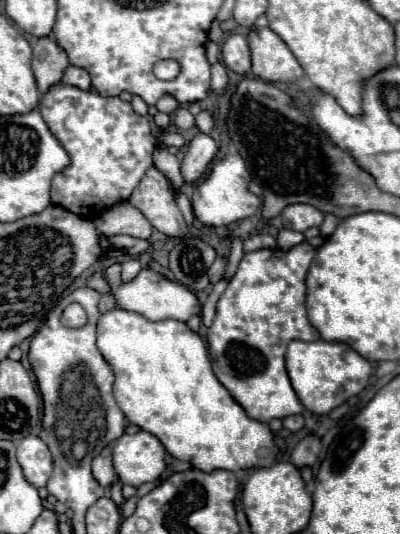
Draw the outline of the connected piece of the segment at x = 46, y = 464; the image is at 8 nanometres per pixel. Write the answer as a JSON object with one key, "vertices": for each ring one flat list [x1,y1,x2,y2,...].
{"vertices":[[28,435,18,443,18,463,22,465,24,477,34,485,34,487,44,487,50,473,52,473,52,455,48,445,38,437,38,435]]}

